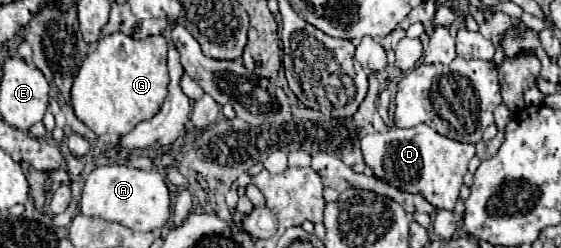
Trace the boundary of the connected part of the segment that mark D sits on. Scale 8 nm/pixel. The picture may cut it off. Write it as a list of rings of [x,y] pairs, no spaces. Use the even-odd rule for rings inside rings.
[[[419,124],[405,130],[393,126],[387,132],[369,134],[361,140],[361,150],[365,164],[373,168],[373,174],[377,178],[391,182],[391,186],[399,190],[421,194],[439,210],[455,208],[459,188],[463,186],[463,176],[467,172],[467,164],[475,156],[473,144],[463,144],[447,136],[441,136],[427,124]]]

